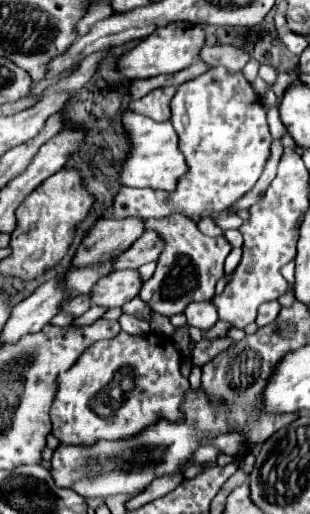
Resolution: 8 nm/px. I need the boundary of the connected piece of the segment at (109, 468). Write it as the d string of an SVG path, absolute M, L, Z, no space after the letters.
M189 391L181 409L187 415L185 423L167 423L167 421L159 421L157 425L153 425L151 429L145 429L139 437L129 439L129 441L99 441L93 447L77 447L77 445L59 445L53 453L53 461L51 461L51 475L55 479L55 483L59 487L67 487L73 489L75 493L79 493L81 497L105 497L105 495L113 495L113 493L141 493L153 479L167 475L167 473L177 473L183 463L193 455L193 451L203 443L203 441L211 441L213 437L221 435L221 433L229 433L229 425L227 425L227 407L225 405L213 405L209 403L209 399L205 397L203 391Z

